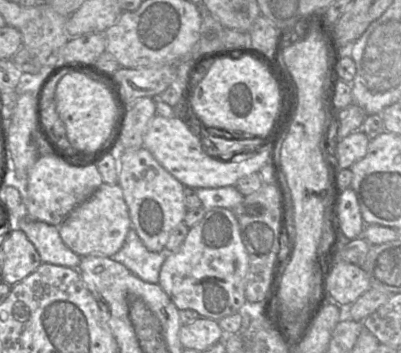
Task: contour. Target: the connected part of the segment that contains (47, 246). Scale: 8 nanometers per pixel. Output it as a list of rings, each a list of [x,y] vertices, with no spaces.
[[[26,216],[16,222],[16,229],[25,233],[43,263],[78,269],[81,257],[65,245],[58,226],[31,220]]]

